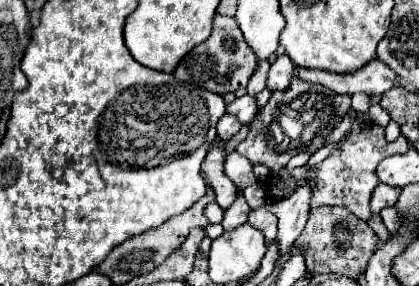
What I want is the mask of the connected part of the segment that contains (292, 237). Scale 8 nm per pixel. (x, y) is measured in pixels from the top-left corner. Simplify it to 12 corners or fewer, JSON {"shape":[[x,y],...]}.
{"shape":[[305,184],[283,200],[267,202],[279,218],[273,240],[279,258],[291,250],[309,216]]}

